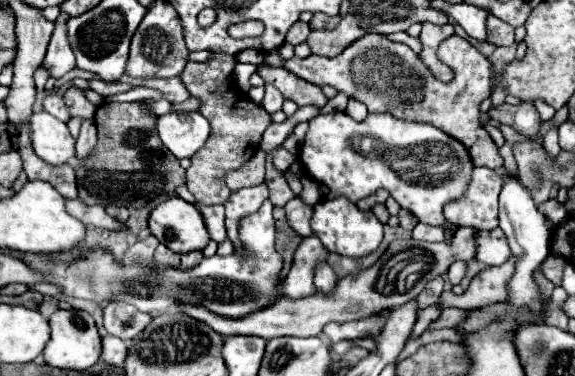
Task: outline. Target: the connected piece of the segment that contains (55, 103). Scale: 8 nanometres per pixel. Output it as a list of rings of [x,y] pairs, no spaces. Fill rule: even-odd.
[[[50,94],[50,96],[46,96],[46,100],[44,100],[44,110],[50,112],[52,116],[56,116],[56,118],[62,120],[62,122],[68,122],[68,120],[70,120],[70,112],[68,112],[68,108],[66,108],[66,104],[64,104],[64,98],[62,98],[60,94]]]

